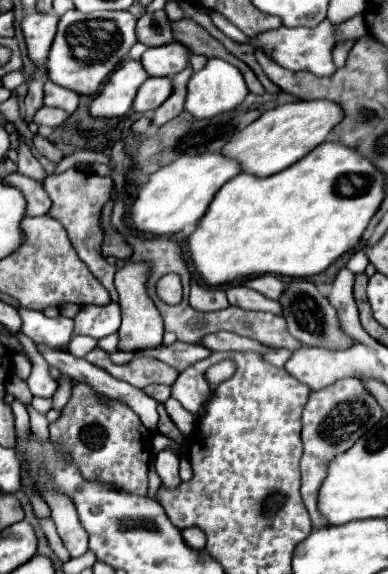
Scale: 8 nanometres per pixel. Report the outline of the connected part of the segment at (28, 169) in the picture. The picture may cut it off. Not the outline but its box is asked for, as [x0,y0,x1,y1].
[17,144,47,182]

